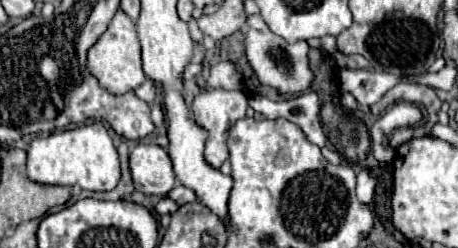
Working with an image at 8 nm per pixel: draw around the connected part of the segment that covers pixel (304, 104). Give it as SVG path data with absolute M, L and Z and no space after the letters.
M305 92L293 100L281 100L281 102L273 102L269 98L263 96L255 96L249 98L249 106L255 112L261 112L265 118L269 120L289 120L295 126L299 126L305 134L305 138L313 144L317 144L319 148L325 146L325 132L319 120L319 96L315 92Z

